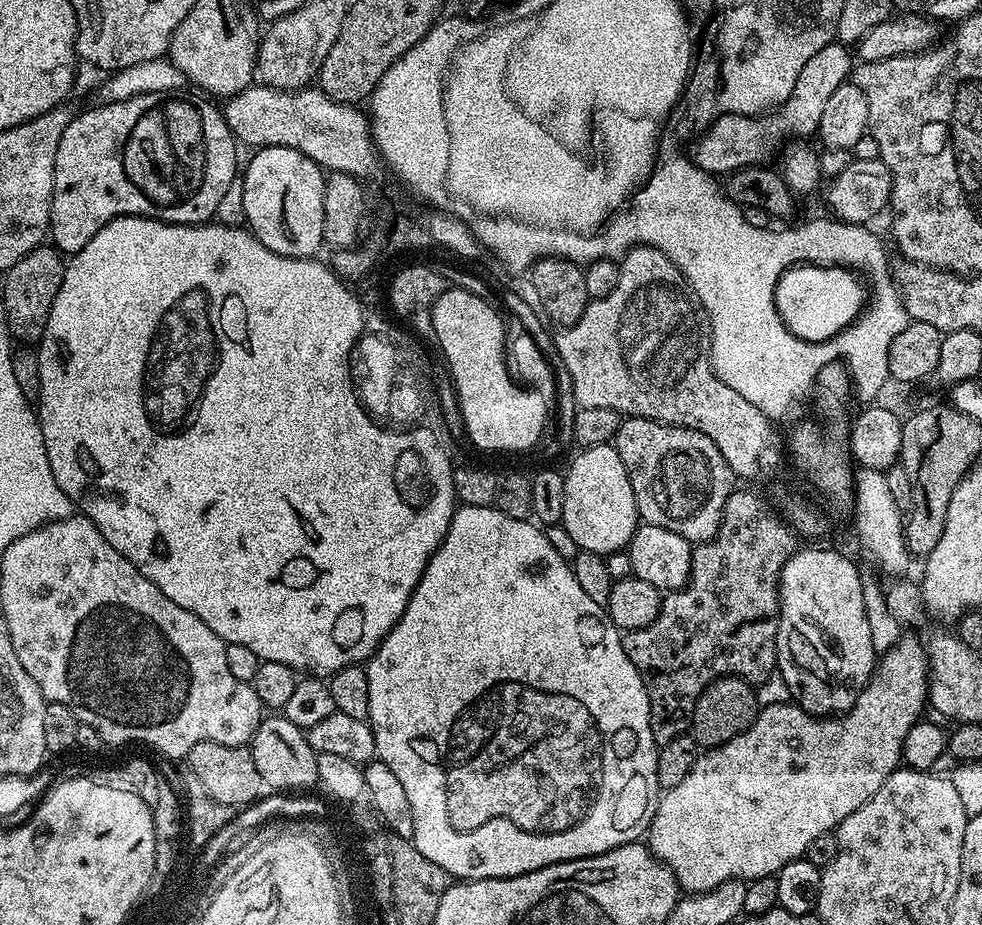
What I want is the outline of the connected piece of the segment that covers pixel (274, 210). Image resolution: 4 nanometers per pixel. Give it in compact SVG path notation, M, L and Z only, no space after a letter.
M270 146L257 148L251 153L248 165L242 168L244 185L243 202L246 210L246 227L255 236L256 241L266 250L274 250L274 254L282 254L290 258L303 256L315 257L324 243L324 181L325 169L315 164L306 154L298 150L290 150L286 146Z

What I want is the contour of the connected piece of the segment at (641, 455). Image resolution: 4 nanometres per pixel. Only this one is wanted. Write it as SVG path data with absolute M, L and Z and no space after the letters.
M630 416L621 419L614 447L622 458L622 466L626 466L626 474L634 490L636 509L643 523L666 526L666 530L674 530L674 534L682 534L682 538L693 542L716 538L720 533L726 502L730 494L737 491L738 477L730 470L726 458L722 458L722 450L718 450L718 446L714 446L706 434L680 428L677 424L659 424L656 420Z

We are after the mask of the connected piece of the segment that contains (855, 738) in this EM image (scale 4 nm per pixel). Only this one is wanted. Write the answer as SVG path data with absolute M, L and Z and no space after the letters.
M901 638L890 651L879 657L878 667L872 679L868 681L849 712L845 712L839 718L811 716L795 702L761 707L757 711L756 721L746 731L730 738L730 742L726 742L722 746L701 751L699 758L690 770L690 774L686 774L686 778L682 778L682 782L678 782L678 786L667 789L661 795L660 801L656 803L656 813L652 819L652 824L646 833L646 843L649 850L668 865L668 868L676 875L676 883L688 894L713 892L719 884L725 884L728 880L747 882L775 876L777 872L782 870L782 866L786 866L786 862L801 859L804 851L810 846L810 842L814 842L814 838L818 838L818 834L835 833L837 826L846 818L850 818L854 814L854 810L861 808L879 790L882 782L886 782L886 778L890 778L890 774L901 767L906 734L910 734L910 730L916 725L917 720L925 715L927 704L928 658L925 645L921 641L919 644L916 640Z

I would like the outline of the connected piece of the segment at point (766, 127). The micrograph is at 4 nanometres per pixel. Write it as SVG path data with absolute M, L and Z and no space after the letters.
M839 42L822 46L822 50L818 50L818 54L810 57L806 61L806 66L802 66L798 82L794 82L792 94L771 114L757 116L726 114L725 117L714 121L708 129L696 137L700 141L699 147L696 148L696 160L700 169L713 174L721 174L720 172L731 174L742 168L764 166L769 163L768 159L776 151L777 153L781 151L787 139L815 137L820 131L822 114L826 111L826 102L830 102L830 94L834 94L834 90L838 90L838 86L845 83L853 71L854 60L850 52L848 57L848 52L849 49Z

